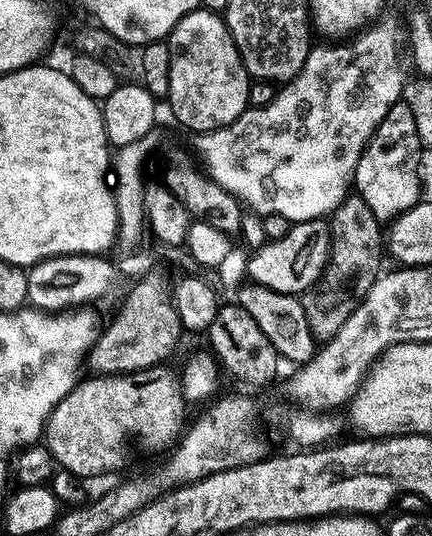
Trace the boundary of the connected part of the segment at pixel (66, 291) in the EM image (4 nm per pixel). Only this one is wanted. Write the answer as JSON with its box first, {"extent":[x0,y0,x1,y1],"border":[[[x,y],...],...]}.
{"extent":[27,253,114,311],"border":[[[72,253],[64,257],[46,257],[29,266],[27,302],[35,309],[47,311],[66,311],[71,307],[82,307],[93,297],[106,293],[110,289],[110,280],[114,269],[102,255]]]}

